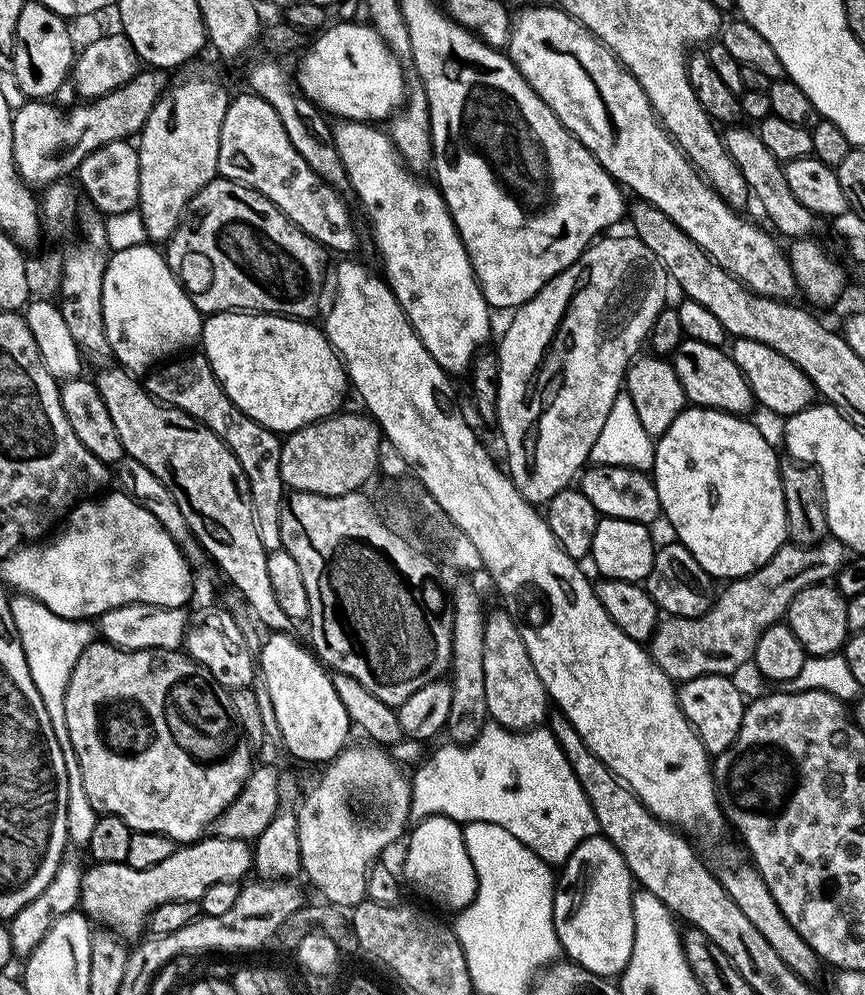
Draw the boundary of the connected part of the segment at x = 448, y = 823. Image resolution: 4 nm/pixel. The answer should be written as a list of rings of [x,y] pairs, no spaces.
[[[429,816],[416,832],[408,848],[403,879],[413,884],[428,900],[440,908],[449,908],[452,914],[472,904],[477,894],[477,872],[466,850],[463,827],[445,816]]]

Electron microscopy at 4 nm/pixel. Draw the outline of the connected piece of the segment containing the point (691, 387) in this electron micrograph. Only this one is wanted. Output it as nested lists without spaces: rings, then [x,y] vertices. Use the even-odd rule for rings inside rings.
[[[685,339],[676,347],[674,363],[678,382],[682,382],[685,401],[697,408],[716,408],[719,412],[748,414],[754,408],[754,397],[742,370],[723,347]]]

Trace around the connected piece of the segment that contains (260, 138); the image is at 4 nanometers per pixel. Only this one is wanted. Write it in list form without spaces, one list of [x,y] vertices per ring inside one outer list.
[[[261,96],[231,97],[226,118],[220,124],[220,145],[218,146],[218,173],[223,179],[237,180],[240,184],[250,186],[258,194],[262,194],[286,218],[314,238],[325,249],[340,254],[348,254],[352,248],[352,232],[348,229],[348,216],[336,197],[337,189],[327,184],[294,150],[294,142],[290,142],[290,134],[286,134],[286,126],[280,113],[274,110],[271,100],[263,100]]]

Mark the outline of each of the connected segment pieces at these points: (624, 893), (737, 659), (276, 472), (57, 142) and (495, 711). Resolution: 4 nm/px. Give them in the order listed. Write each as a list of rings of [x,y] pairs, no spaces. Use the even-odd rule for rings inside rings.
[[[603,834],[586,838],[570,854],[570,858],[562,865],[558,876],[558,887],[552,902],[554,928],[560,939],[563,955],[573,964],[580,965],[595,976],[616,978],[630,962],[630,954],[634,950],[634,910],[632,898],[634,881],[632,871],[626,866],[626,858]]]
[[[825,538],[813,548],[785,542],[760,568],[749,576],[725,583],[724,593],[717,595],[712,607],[701,616],[668,616],[656,626],[650,641],[652,662],[673,682],[693,680],[699,676],[731,674],[738,666],[752,660],[758,638],[770,626],[788,615],[790,602],[812,584],[823,584],[845,567],[846,549],[841,540]]]
[[[196,350],[191,354],[180,354],[161,363],[155,370],[147,373],[146,387],[155,400],[190,414],[198,422],[205,424],[214,434],[218,434],[218,438],[222,438],[222,442],[238,458],[248,479],[258,538],[265,552],[271,554],[281,551],[280,515],[282,514],[282,502],[286,495],[280,469],[281,437],[266,426],[254,422],[254,418],[238,410],[238,406],[230,402],[226,390],[220,385],[220,380],[214,374],[208,357],[203,351]]]
[[[141,70],[129,84],[115,88],[112,92],[105,92],[102,96],[76,102],[80,104],[74,105],[69,112],[55,108],[48,100],[25,99],[24,105],[20,109],[17,107],[12,113],[12,157],[16,159],[16,166],[20,170],[21,177],[32,186],[57,183],[61,178],[67,177],[64,176],[67,172],[75,173],[80,163],[94,150],[115,140],[128,140],[135,137],[150,118],[150,110],[166,91],[164,76],[165,73],[160,70]]]
[[[504,612],[487,613],[484,622],[484,657],[486,669],[486,706],[489,717],[504,728],[527,730],[537,727],[545,719],[550,701],[542,682],[526,654],[526,642],[522,642],[519,623]]]

